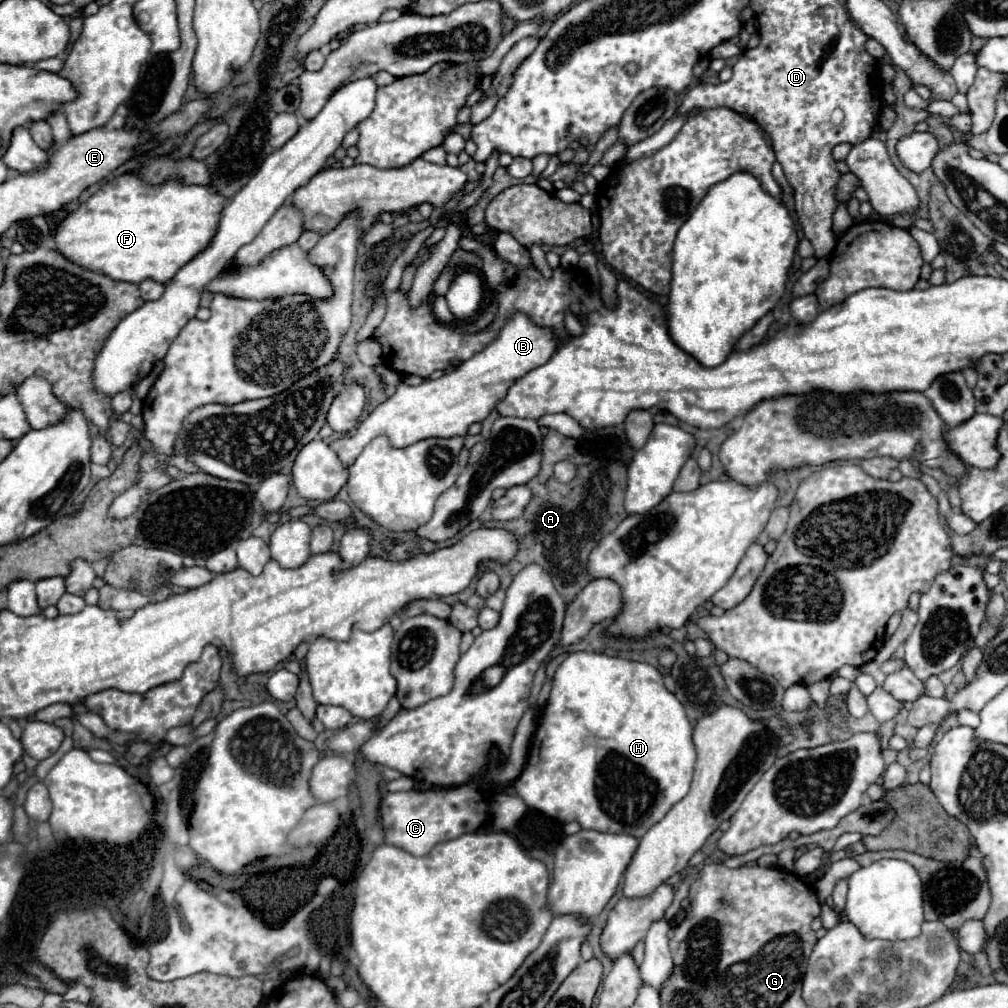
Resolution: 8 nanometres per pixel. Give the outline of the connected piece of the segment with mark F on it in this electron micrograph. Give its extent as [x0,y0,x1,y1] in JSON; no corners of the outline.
[55,174,225,284]

